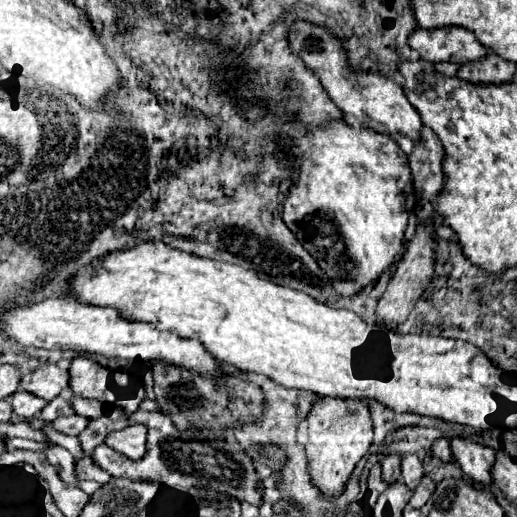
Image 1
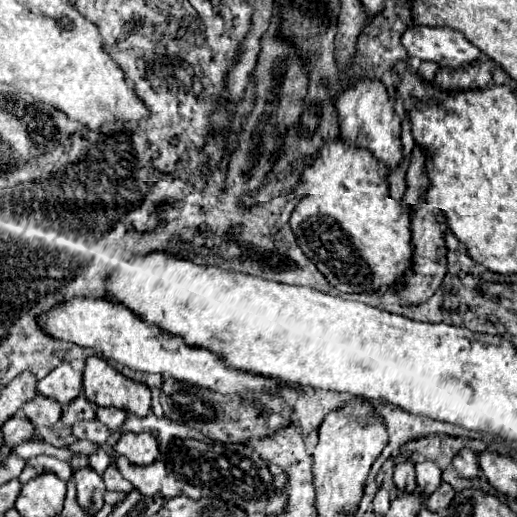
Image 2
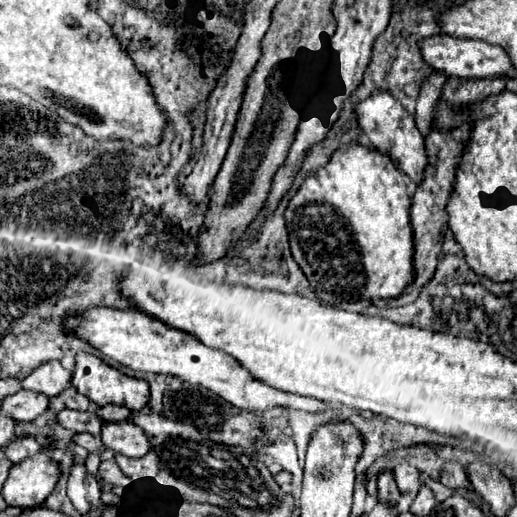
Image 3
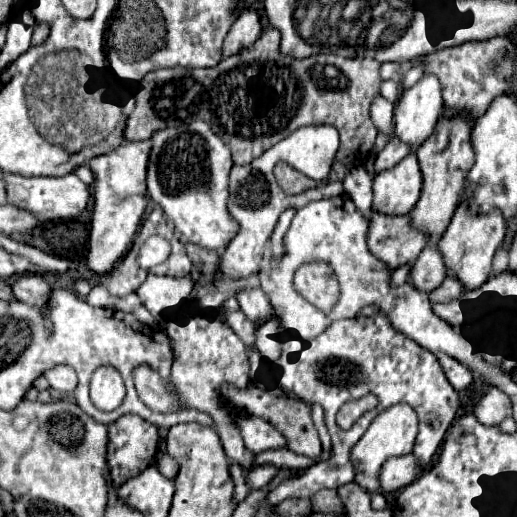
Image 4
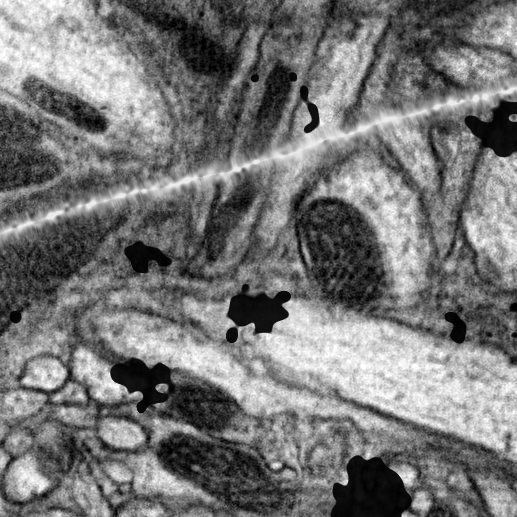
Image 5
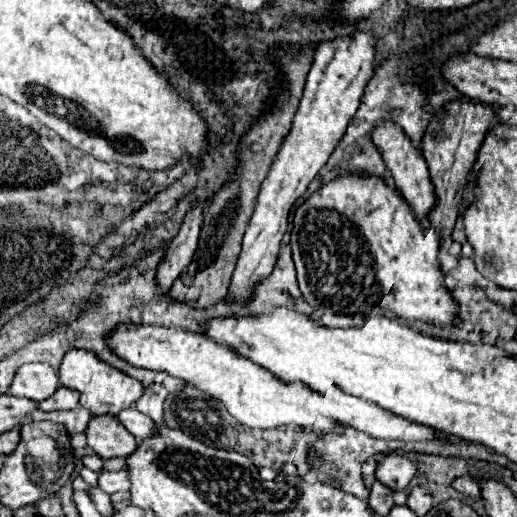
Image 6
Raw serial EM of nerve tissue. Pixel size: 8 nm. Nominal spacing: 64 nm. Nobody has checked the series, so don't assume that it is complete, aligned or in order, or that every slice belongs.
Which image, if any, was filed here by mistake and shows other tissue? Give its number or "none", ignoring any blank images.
4

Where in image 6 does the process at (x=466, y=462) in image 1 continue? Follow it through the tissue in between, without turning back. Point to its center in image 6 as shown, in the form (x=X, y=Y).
(x=504, y=508)

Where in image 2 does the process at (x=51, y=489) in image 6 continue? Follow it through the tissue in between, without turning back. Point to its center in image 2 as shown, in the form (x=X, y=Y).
(x=41, y=500)

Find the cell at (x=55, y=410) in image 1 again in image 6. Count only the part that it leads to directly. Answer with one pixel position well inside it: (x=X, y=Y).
(x=65, y=399)

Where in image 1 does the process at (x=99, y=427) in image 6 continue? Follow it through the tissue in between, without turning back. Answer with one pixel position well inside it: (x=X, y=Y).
(x=132, y=441)

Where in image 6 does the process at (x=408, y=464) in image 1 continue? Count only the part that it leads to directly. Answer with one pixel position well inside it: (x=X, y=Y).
(x=394, y=471)

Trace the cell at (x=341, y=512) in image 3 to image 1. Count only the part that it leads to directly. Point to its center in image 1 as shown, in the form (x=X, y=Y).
(x=341, y=434)

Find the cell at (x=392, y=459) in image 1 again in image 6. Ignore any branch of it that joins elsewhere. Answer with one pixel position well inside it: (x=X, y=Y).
(x=381, y=501)

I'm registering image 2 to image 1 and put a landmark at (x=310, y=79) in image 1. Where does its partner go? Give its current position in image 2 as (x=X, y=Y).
(x=300, y=67)

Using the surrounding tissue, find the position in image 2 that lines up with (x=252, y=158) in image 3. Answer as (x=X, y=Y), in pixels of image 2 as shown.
(x=251, y=162)

